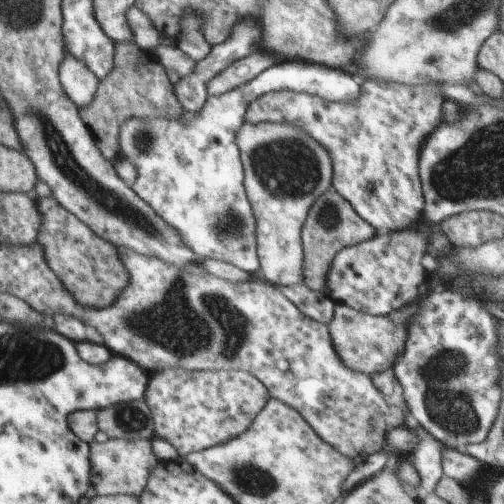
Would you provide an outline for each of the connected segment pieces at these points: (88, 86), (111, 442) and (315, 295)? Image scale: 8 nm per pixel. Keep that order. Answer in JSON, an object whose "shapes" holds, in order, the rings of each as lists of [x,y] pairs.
{"shapes":[[[[66,48],[66,70],[62,70],[62,82],[66,82],[66,94],[78,107],[96,100],[99,80],[85,62],[79,61]]],[[[108,439],[105,443],[94,440],[90,451],[93,463],[94,490],[98,495],[130,495],[139,496],[145,489],[147,480],[153,469],[160,462],[154,454],[151,439]]],[[[274,285],[276,289],[297,306],[306,316],[328,326],[334,318],[336,303],[325,291],[315,291],[306,285]]]]}

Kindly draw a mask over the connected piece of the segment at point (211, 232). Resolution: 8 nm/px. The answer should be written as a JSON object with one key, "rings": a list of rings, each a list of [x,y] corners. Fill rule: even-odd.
{"rings":[[[280,62],[264,70],[252,82],[242,88],[232,89],[222,96],[209,96],[204,108],[193,114],[184,110],[176,119],[145,119],[134,117],[121,126],[121,157],[136,166],[138,176],[133,184],[134,192],[181,235],[183,241],[200,259],[211,258],[220,262],[236,265],[249,273],[260,273],[258,254],[256,254],[256,220],[250,210],[245,189],[245,172],[235,143],[235,132],[245,124],[248,104],[264,92],[272,90],[296,90],[306,94],[318,94],[328,100],[356,101],[361,96],[360,76],[343,71],[342,68],[318,66],[310,62]]]}

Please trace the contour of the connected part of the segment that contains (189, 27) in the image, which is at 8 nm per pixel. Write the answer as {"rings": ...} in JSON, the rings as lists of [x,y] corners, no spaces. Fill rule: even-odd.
{"rings":[[[194,11],[186,13],[181,20],[181,34],[176,46],[196,62],[204,60],[211,51],[211,44],[202,32],[201,18]]]}

